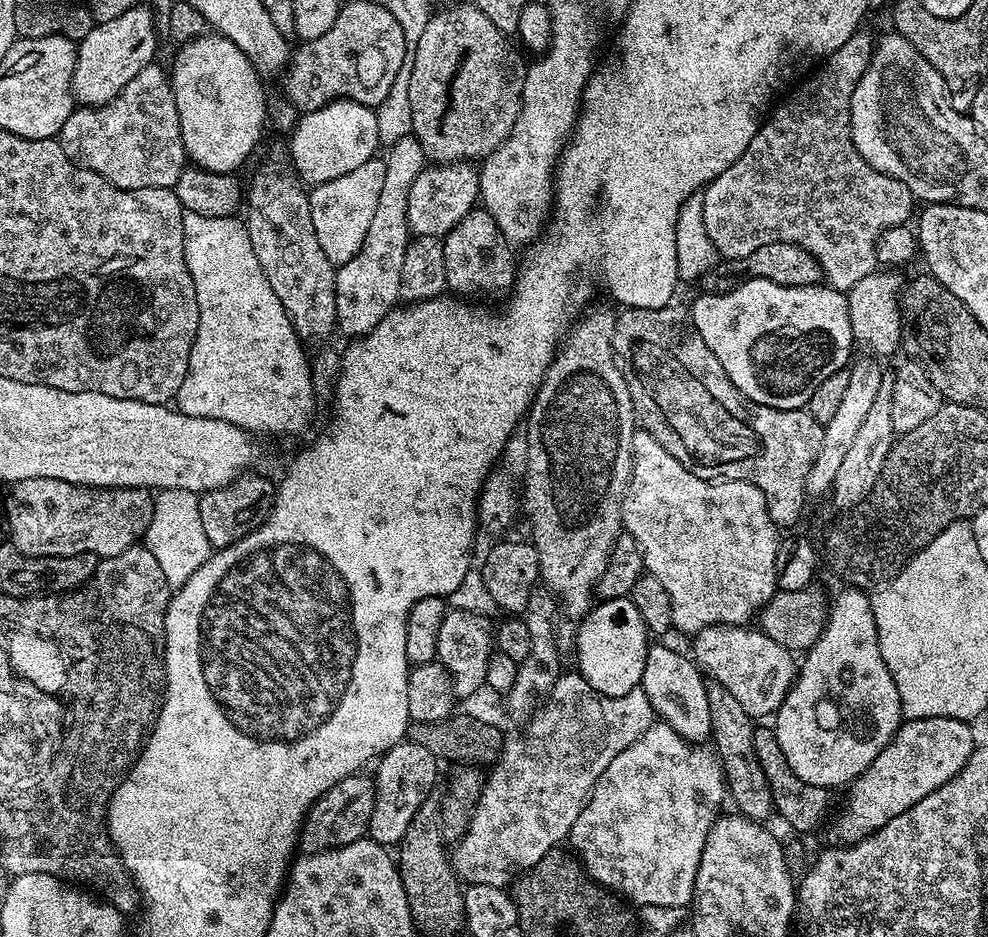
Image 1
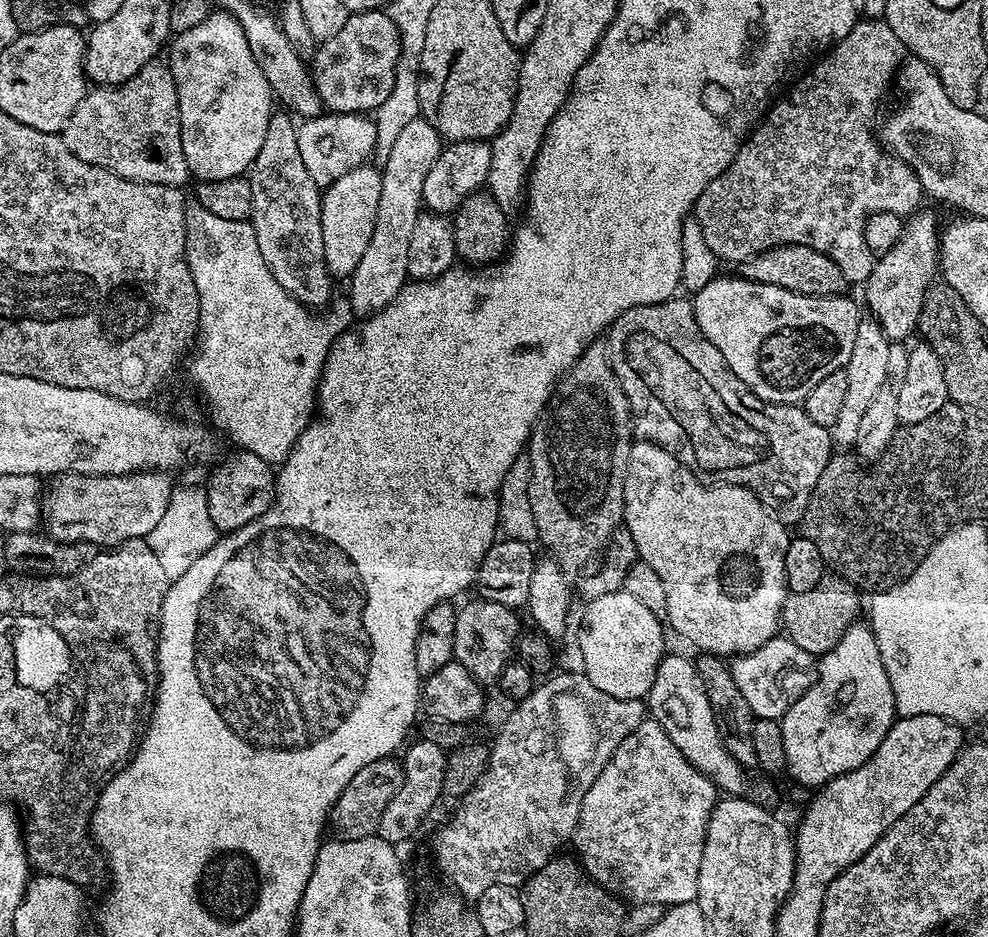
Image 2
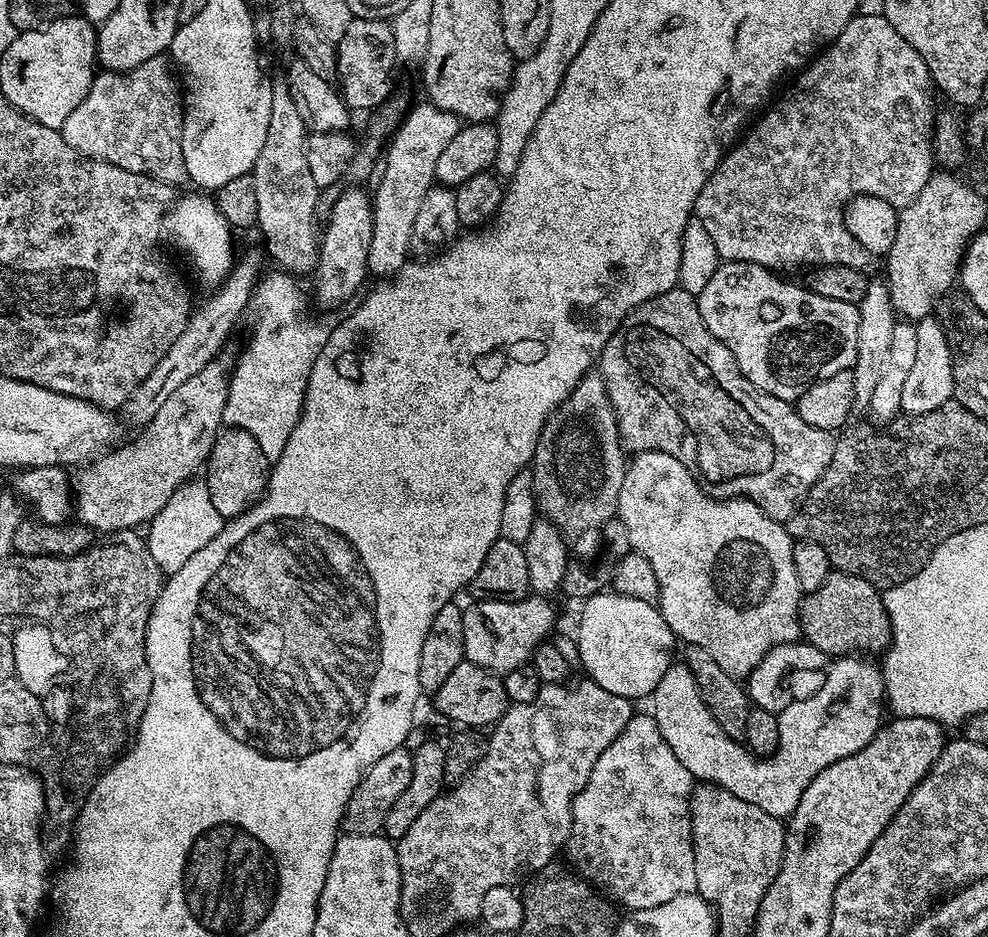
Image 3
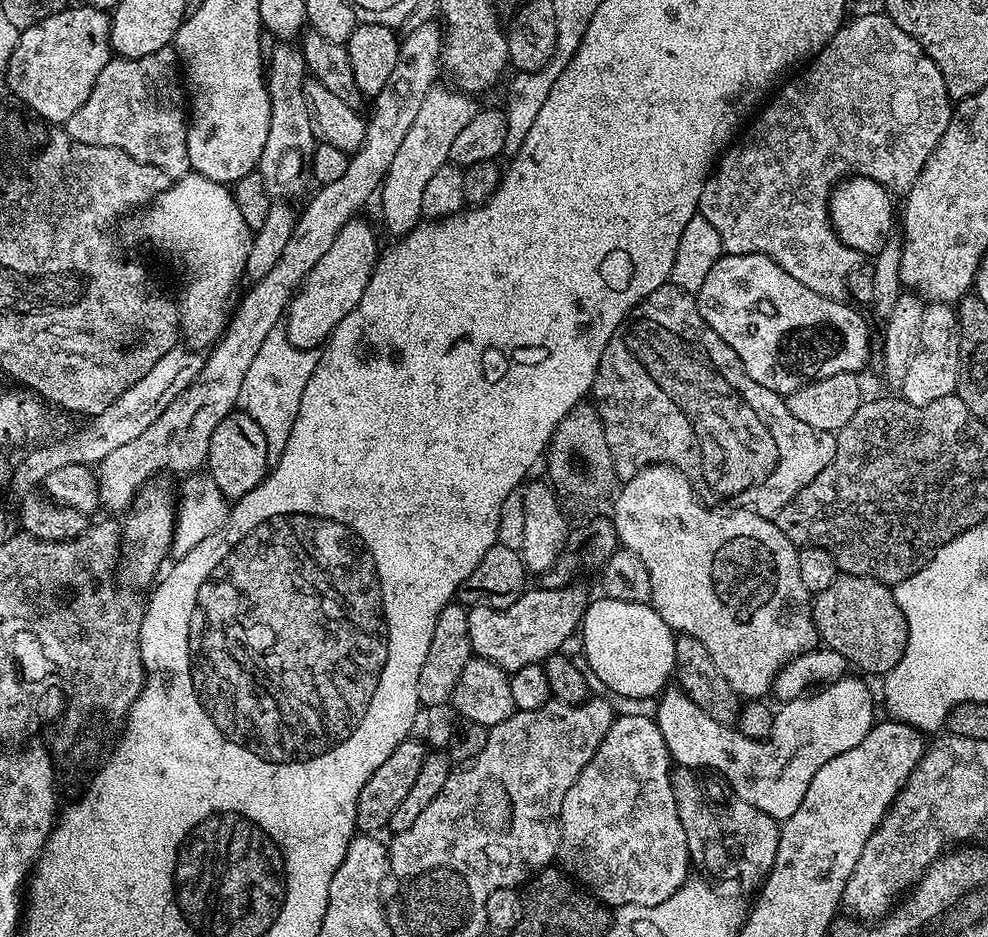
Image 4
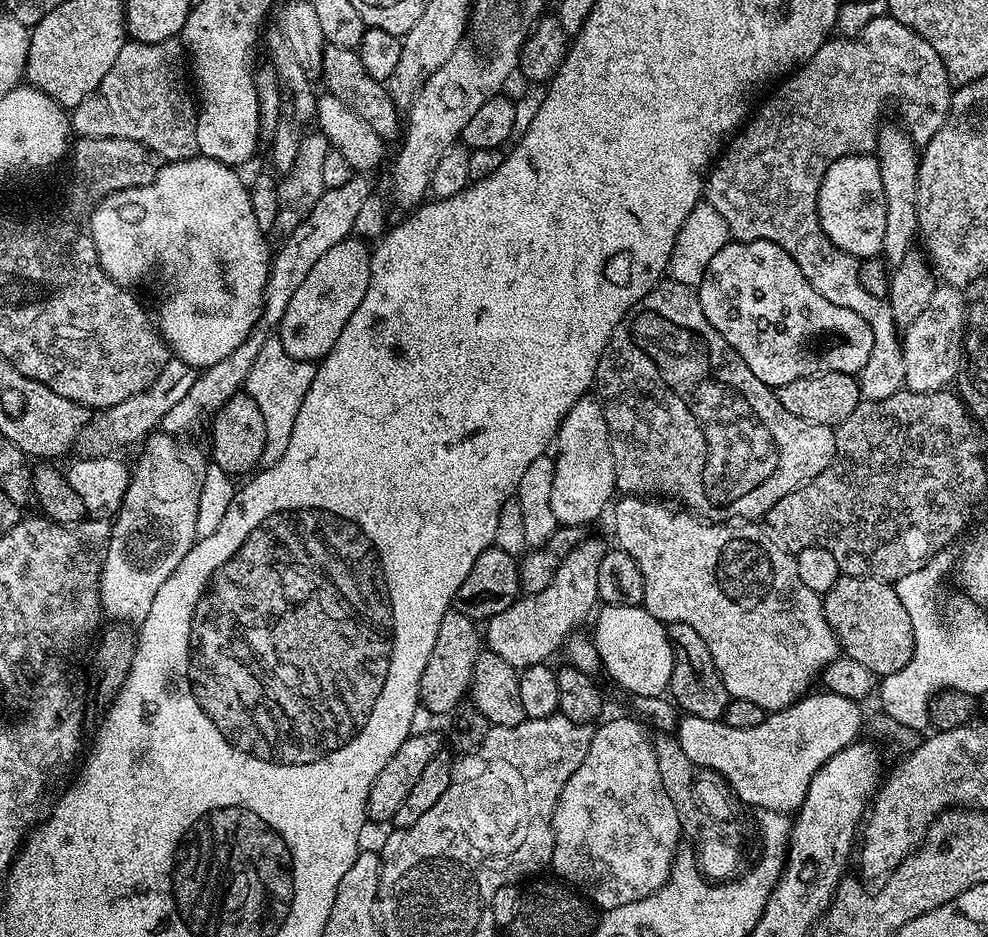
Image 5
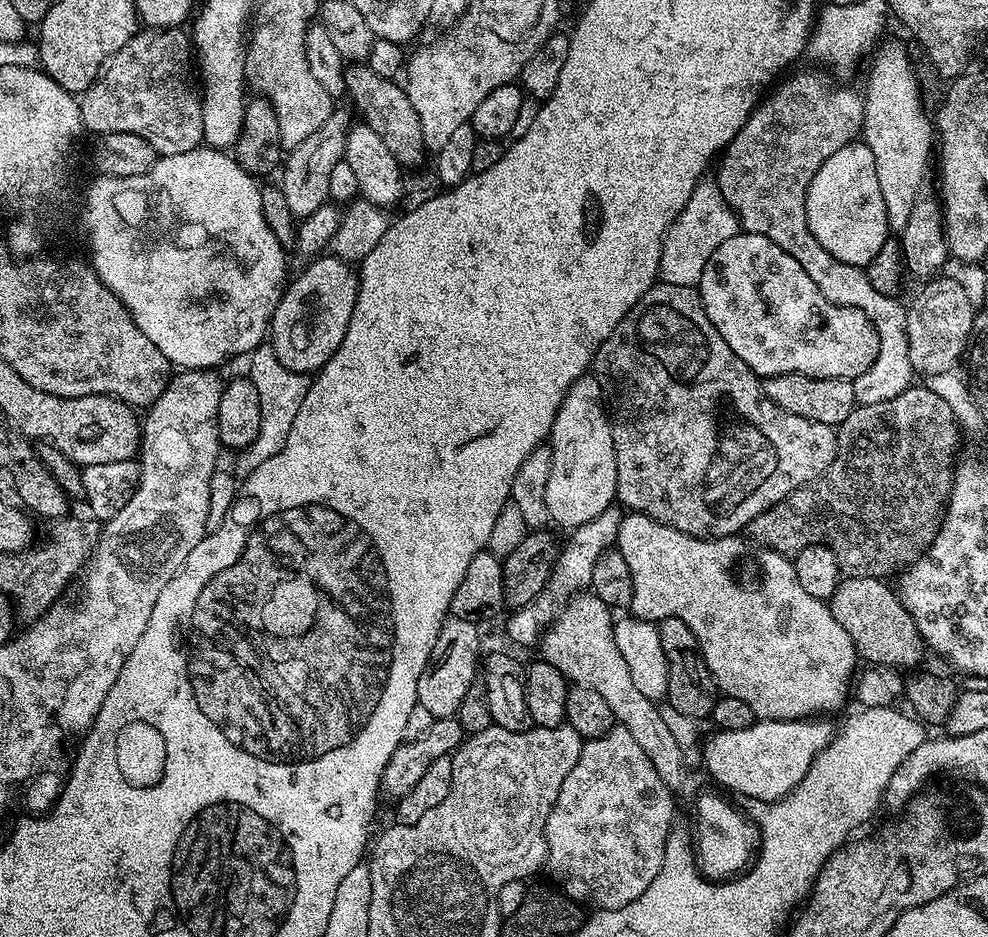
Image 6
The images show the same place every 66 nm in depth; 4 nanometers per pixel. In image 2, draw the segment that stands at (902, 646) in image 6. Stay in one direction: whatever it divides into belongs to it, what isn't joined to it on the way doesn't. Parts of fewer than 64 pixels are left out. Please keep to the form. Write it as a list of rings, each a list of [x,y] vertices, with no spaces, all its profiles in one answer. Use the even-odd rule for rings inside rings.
[[[826,574],[818,582],[818,586],[814,586],[814,590],[806,590],[805,592],[794,592],[788,595],[784,608],[780,612],[780,622],[782,625],[783,635],[787,636],[798,646],[802,646],[802,650],[806,650],[813,658],[819,658],[825,652],[830,651],[834,645],[841,643],[844,630],[857,619],[856,615],[862,612],[862,604],[860,608],[860,596],[855,584],[844,579],[843,576],[835,574]]]

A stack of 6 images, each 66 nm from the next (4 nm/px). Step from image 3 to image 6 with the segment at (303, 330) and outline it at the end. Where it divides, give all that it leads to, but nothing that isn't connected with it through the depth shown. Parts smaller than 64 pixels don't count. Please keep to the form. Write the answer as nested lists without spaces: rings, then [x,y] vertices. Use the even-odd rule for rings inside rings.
[[[271,343],[259,344],[247,357],[248,369],[246,375],[254,382],[258,390],[258,398],[262,398],[262,426],[258,428],[258,438],[250,442],[248,448],[239,453],[234,472],[237,477],[248,476],[266,458],[274,458],[278,450],[285,444],[286,434],[290,434],[290,426],[294,426],[294,417],[298,414],[298,406],[302,406],[302,398],[306,398],[306,390],[310,383],[309,377],[303,372],[288,370],[274,354]]]

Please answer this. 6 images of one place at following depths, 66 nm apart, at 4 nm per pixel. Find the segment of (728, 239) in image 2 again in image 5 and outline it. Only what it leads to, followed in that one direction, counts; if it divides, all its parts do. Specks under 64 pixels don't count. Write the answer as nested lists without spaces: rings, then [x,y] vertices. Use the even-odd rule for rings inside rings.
[[[893,16],[874,18],[862,30],[858,30],[856,36],[829,38],[806,63],[791,73],[767,97],[769,100],[765,99],[755,109],[751,119],[727,141],[706,176],[706,203],[722,214],[732,240],[765,240],[782,246],[782,250],[786,250],[786,254],[798,262],[798,270],[806,274],[806,282],[810,282],[810,286],[814,286],[814,290],[818,290],[826,302],[854,310],[854,314],[858,314],[858,318],[870,326],[874,346],[870,346],[870,358],[866,358],[866,366],[862,366],[858,374],[860,394],[866,400],[890,398],[890,394],[904,388],[902,332],[887,299],[870,294],[870,290],[862,286],[860,260],[846,254],[846,250],[838,250],[838,246],[826,238],[818,218],[818,190],[826,170],[838,162],[838,158],[877,151],[876,134],[881,123],[880,115],[891,100],[900,103],[903,131],[912,137],[916,145],[923,146],[934,138],[934,134],[938,134],[938,130],[942,130],[953,91],[954,85],[946,74],[942,58],[938,58],[934,46],[930,46],[926,38],[902,26],[902,22]]]

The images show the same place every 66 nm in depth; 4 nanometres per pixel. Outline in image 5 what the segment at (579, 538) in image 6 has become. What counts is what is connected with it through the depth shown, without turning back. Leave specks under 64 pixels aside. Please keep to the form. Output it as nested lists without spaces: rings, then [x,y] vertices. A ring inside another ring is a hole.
[[[584,540],[581,544],[576,544],[568,553],[560,556],[560,565],[554,574],[554,582],[546,586],[546,590],[538,590],[538,594],[529,596],[521,595],[502,614],[494,614],[486,622],[486,648],[487,651],[498,654],[498,658],[510,662],[517,670],[523,670],[551,661],[551,656],[558,653],[565,647],[566,641],[575,633],[576,627],[584,619],[593,615],[597,607],[600,595],[598,594],[598,566],[602,563],[602,558],[606,551],[606,544],[600,540]]]

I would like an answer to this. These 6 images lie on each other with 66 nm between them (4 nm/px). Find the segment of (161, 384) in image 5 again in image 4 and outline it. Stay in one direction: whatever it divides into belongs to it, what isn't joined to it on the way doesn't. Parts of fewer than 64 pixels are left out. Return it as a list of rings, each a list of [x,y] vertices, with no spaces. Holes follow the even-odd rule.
[[[177,346],[162,354],[162,358],[154,362],[154,370],[146,373],[146,378],[134,382],[134,386],[130,386],[130,390],[122,394],[122,398],[114,398],[112,405],[106,406],[102,414],[91,417],[85,423],[88,424],[85,428],[78,429],[58,442],[44,446],[40,444],[25,451],[28,453],[20,462],[15,463],[12,470],[8,494],[14,498],[13,501],[19,502],[32,496],[35,489],[32,487],[39,487],[51,471],[71,464],[98,466],[102,458],[106,458],[106,454],[111,454],[113,450],[118,450],[118,446],[123,446],[125,442],[144,433],[161,416],[162,410],[166,410],[166,406],[170,406],[170,402],[174,402],[174,398],[178,398],[178,394],[182,394],[182,390],[186,390],[186,386],[190,386],[194,378],[198,378],[198,370],[202,370],[205,357],[199,351],[183,347]]]

